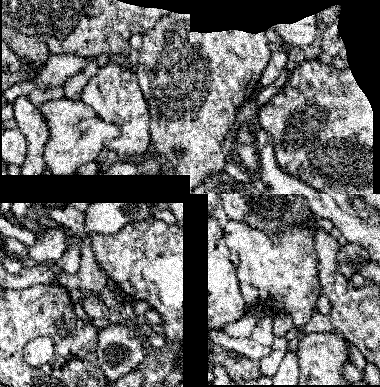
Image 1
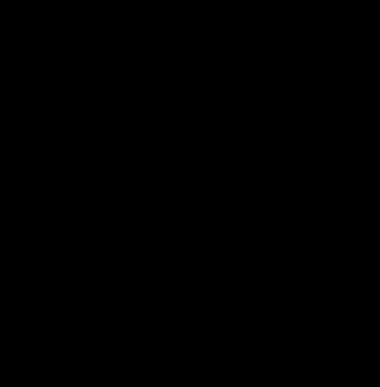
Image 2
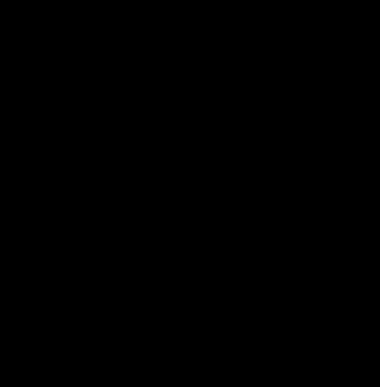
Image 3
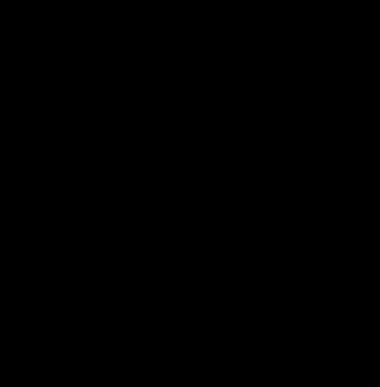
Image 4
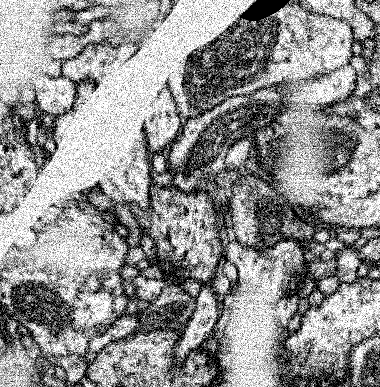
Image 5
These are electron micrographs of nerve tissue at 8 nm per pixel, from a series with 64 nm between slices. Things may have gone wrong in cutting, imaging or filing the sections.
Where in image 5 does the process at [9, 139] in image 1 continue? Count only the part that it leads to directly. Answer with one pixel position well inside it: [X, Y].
[54, 96]

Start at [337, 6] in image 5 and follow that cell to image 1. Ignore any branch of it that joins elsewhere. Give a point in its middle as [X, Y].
[297, 28]

